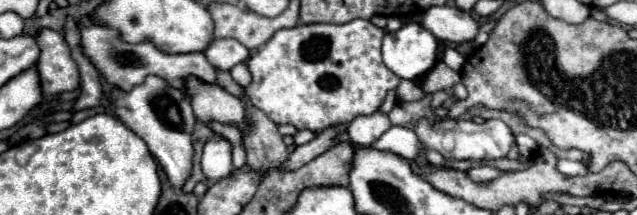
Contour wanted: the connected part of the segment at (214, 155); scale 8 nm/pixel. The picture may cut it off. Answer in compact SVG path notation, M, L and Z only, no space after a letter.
M214 136L204 144L202 172L208 182L218 182L232 172L232 144L224 136Z

